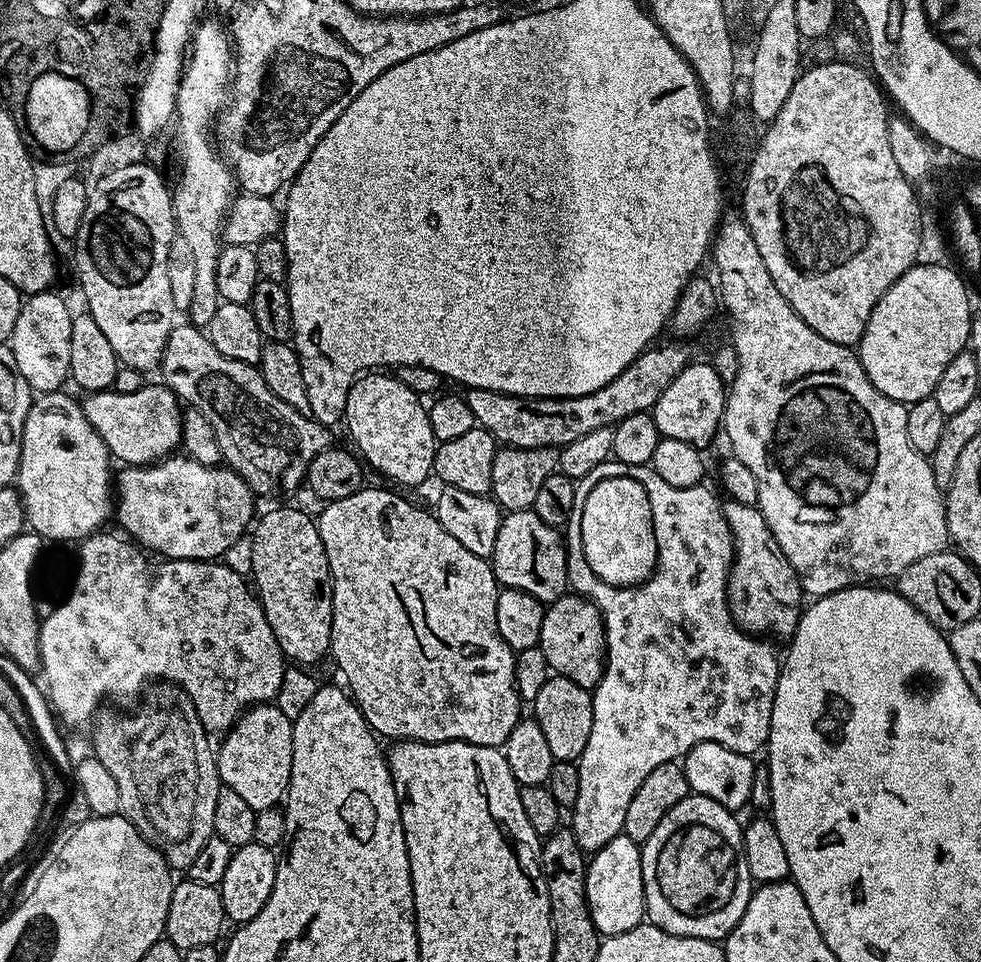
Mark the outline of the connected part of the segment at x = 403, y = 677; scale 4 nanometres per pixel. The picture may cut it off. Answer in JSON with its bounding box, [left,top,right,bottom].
[318,488,522,748]

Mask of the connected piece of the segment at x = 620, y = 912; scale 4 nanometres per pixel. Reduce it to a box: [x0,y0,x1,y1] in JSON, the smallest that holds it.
[586,834,645,937]

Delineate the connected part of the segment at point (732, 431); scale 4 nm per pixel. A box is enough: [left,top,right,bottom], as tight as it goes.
[710,215,950,598]

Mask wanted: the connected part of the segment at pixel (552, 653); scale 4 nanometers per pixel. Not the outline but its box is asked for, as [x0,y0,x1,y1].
[538,594,604,690]

